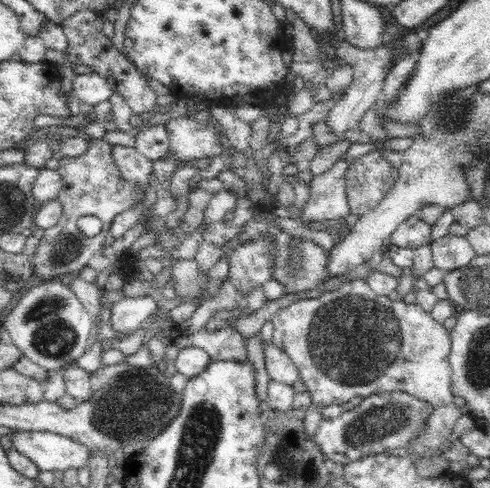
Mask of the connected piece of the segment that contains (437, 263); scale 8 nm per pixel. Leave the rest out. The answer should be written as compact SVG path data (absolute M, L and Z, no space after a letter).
M448 233L428 242L433 266L445 271L464 266L473 259L474 251L466 237Z

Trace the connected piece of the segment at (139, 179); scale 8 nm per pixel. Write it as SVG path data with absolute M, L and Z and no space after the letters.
M111 145L113 159L122 171L122 176L145 189L149 174L153 171L150 159L134 147Z

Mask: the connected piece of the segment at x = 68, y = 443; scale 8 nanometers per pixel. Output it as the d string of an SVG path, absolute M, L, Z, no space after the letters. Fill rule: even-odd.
M10 431L11 448L29 458L40 471L57 472L84 467L89 452L84 446L53 432Z

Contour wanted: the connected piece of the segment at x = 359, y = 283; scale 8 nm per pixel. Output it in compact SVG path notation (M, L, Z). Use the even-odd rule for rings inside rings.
M352 279L346 281L340 288L336 288L334 291L321 293L319 297L299 299L294 302L294 304L290 304L288 308L282 308L280 312L276 312L276 314L272 316L271 322L274 324L273 344L277 348L282 348L284 353L289 358L292 358L294 365L300 372L301 380L308 386L308 392L313 399L312 404L319 408L324 408L330 405L342 405L343 403L350 402L350 400L355 397L366 399L373 395L384 395L385 393L406 393L418 399L418 401L422 401L426 407L430 407L430 409L432 409L430 410L430 413L453 404L454 397L452 397L451 380L452 367L450 367L449 362L451 341L448 330L436 322L431 317L431 313L426 313L420 305L416 303L409 304L400 298L392 301L388 295L377 295L376 292L368 287L368 283L364 282L364 279Z

